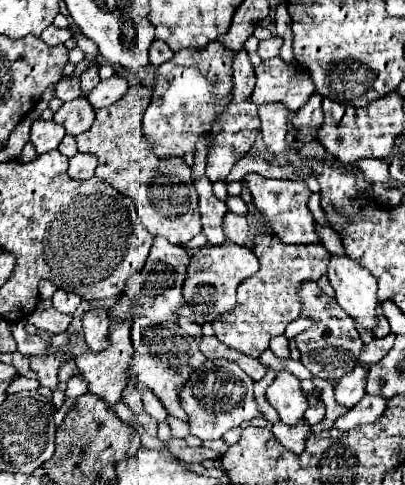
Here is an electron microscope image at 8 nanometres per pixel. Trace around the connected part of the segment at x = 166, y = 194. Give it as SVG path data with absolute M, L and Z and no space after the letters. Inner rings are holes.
M132 86L116 104L96 112L96 120L90 130L76 136L78 152L86 152L98 158L96 178L114 186L120 194L128 194L138 212L142 226L152 236L164 236L172 244L184 246L196 234L200 234L200 212L198 212L198 194L192 186L192 168L182 158L156 158L152 146L144 138L142 116L152 100L150 86ZM172 174L184 174L184 182L176 184L158 184L170 182ZM166 178L166 180L160 180Z

